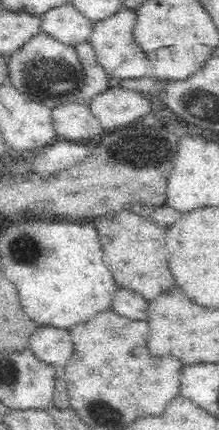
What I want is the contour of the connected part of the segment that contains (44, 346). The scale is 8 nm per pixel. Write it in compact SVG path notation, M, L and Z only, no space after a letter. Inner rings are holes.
M41 325L28 341L29 347L35 347L34 352L49 363L57 363L59 367L71 357L73 345L67 329L59 329L53 325Z

